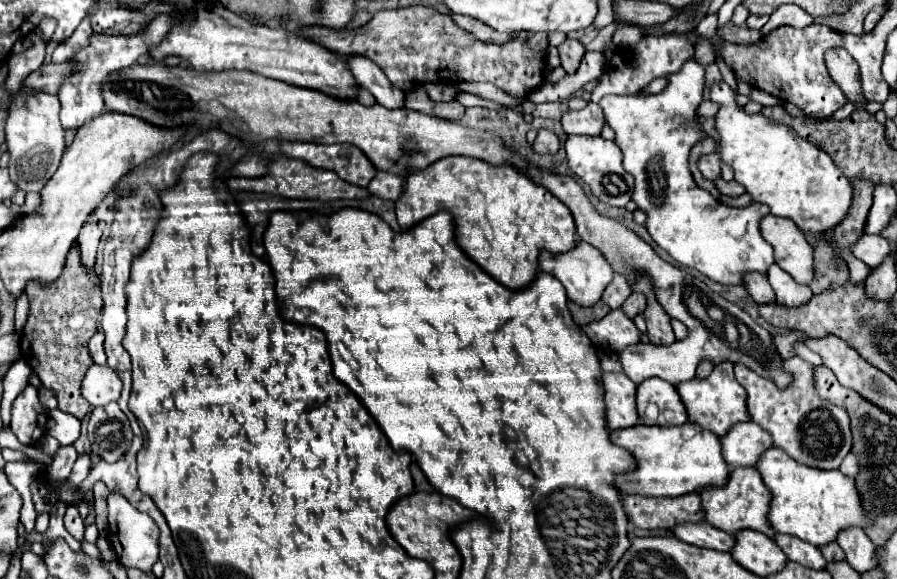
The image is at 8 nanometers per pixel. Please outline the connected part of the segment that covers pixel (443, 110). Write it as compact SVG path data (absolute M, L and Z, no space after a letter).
M456 100L452 102L436 102L436 112L440 110L440 118L444 120L460 120L464 116L464 106Z

